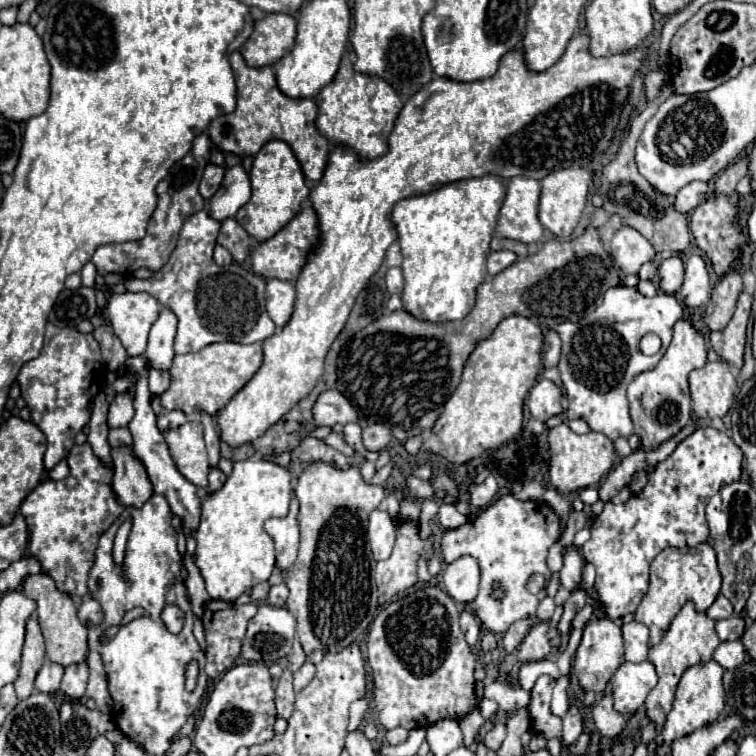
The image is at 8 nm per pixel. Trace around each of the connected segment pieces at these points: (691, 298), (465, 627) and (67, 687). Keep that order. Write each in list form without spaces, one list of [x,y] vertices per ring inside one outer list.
[[[689,254],[685,260],[685,280],[679,290],[683,302],[689,308],[699,308],[709,302],[709,274],[705,268],[705,262],[699,254]]]
[[[467,610],[461,612],[461,632],[465,634],[469,646],[475,646],[481,636],[481,620],[475,614],[469,614]]]
[[[87,662],[69,664],[69,666],[65,668],[65,674],[63,674],[61,692],[63,692],[67,698],[77,698],[77,700],[81,700],[81,698],[85,696],[87,678],[89,678],[89,666],[87,666]]]

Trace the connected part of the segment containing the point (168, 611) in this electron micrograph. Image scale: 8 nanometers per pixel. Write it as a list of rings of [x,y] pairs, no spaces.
[[[167,606],[161,614],[167,630],[171,632],[179,632],[183,628],[183,612],[177,608],[177,606]]]

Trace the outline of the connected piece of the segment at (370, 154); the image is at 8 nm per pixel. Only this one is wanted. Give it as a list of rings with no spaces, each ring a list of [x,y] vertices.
[[[345,54],[335,78],[321,88],[313,98],[319,106],[317,130],[335,146],[349,146],[355,150],[359,160],[375,160],[389,152],[387,138],[393,130],[393,122],[403,108],[401,98],[381,78],[359,74],[353,70],[353,54]]]

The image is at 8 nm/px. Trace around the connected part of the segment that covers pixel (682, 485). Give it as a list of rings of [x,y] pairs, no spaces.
[[[701,426],[647,474],[649,482],[641,494],[631,496],[623,504],[607,502],[603,512],[595,516],[591,538],[583,544],[581,552],[597,570],[595,586],[601,596],[601,606],[611,620],[635,612],[647,590],[649,564],[661,550],[695,548],[707,542],[709,526],[705,506],[723,486],[741,478],[741,462],[741,448],[725,432]]]

